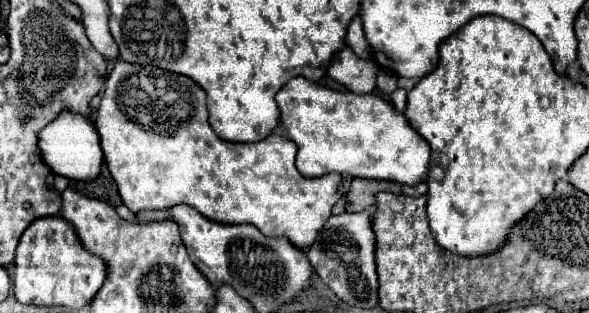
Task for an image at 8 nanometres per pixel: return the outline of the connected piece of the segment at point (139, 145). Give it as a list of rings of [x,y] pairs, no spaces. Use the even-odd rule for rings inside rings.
[[[127,61],[115,63],[105,83],[95,125],[101,135],[107,169],[117,183],[123,205],[127,205],[133,213],[139,213],[145,209],[171,209],[185,203],[211,221],[251,223],[261,229],[263,235],[285,235],[295,243],[295,247],[309,247],[341,197],[341,175],[327,173],[321,177],[303,177],[295,167],[297,145],[289,137],[273,133],[267,139],[249,145],[223,141],[211,129],[207,115],[205,93],[189,77],[157,69],[153,65],[143,67]]]

